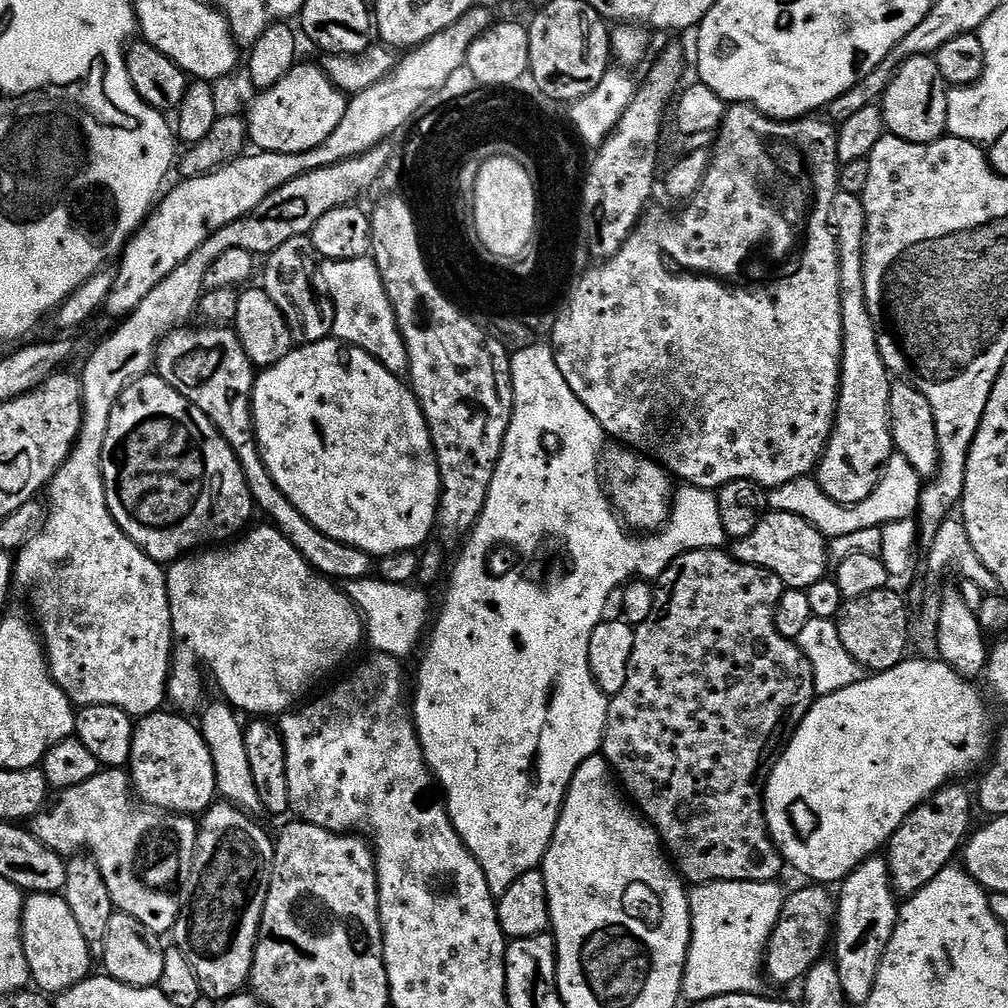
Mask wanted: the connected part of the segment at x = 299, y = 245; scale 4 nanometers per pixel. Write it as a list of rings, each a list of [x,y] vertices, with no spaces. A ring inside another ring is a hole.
[[[307,235],[290,238],[289,242],[284,242],[278,250],[269,253],[267,260],[262,281],[260,281],[267,296],[287,316],[292,314],[292,307],[296,308],[299,313],[298,318],[302,322],[303,339],[307,343],[316,343],[319,340],[327,339],[331,335],[332,324],[325,318],[325,315],[323,318],[314,300],[311,274],[316,255],[311,237]]]

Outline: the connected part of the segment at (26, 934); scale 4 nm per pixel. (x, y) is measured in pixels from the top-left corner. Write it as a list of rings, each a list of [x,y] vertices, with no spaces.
[[[50,892],[29,895],[24,901],[20,917],[20,937],[24,943],[31,983],[45,994],[70,990],[75,984],[87,980],[93,971],[94,957],[86,946],[86,938],[82,938],[82,930],[78,927],[74,914],[70,914],[70,906],[63,895]]]

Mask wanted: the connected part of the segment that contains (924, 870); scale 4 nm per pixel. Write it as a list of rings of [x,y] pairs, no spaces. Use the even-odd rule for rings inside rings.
[[[953,782],[938,789],[929,800],[919,804],[888,839],[886,845],[888,878],[892,893],[897,898],[918,894],[918,890],[925,888],[943,868],[949,867],[955,861],[952,860],[955,856],[957,859],[973,827],[974,796],[973,793],[971,796],[962,785],[963,783]]]

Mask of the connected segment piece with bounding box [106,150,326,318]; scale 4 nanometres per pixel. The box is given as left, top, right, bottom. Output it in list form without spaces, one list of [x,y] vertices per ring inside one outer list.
[[[317,150],[300,152],[296,156],[283,156],[280,152],[257,151],[256,156],[241,155],[240,159],[232,160],[214,172],[207,172],[204,176],[195,176],[192,180],[181,179],[177,188],[170,189],[169,187],[168,197],[166,197],[166,192],[163,199],[155,205],[151,215],[132,233],[128,243],[124,245],[122,255],[119,257],[120,269],[115,269],[112,277],[112,289],[108,295],[106,312],[116,316],[115,318],[126,318],[136,309],[138,302],[142,302],[142,298],[146,298],[146,294],[150,294],[150,290],[154,290],[154,286],[158,286],[158,282],[166,278],[166,274],[170,274],[179,264],[186,262],[186,258],[190,258],[190,254],[194,254],[194,250],[198,250],[198,246],[206,242],[222,226],[248,216],[267,196],[274,194],[274,190],[298,178],[313,166],[323,165],[326,157],[322,153],[323,151]]]

